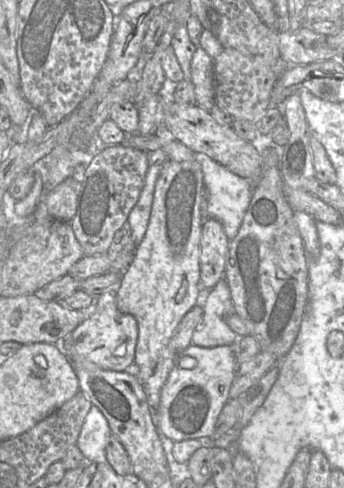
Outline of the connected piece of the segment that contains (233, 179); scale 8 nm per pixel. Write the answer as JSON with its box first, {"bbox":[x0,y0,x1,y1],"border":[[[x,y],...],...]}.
{"bbox":[196,154,254,241],"border":[[[205,154],[197,155],[196,160],[201,165],[204,185],[209,192],[207,215],[222,224],[226,236],[231,241],[237,235],[241,226],[244,214],[250,204],[254,187],[249,179],[236,175]]]}

